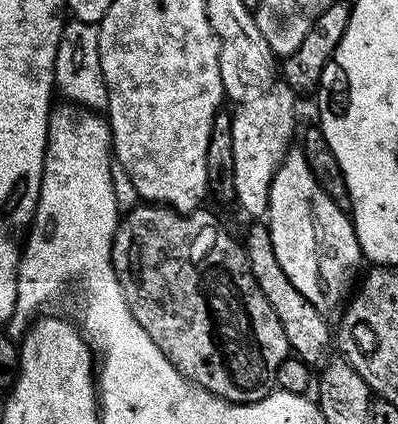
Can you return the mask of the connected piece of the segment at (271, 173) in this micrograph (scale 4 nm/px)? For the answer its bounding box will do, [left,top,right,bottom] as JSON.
[231,82,298,218]

